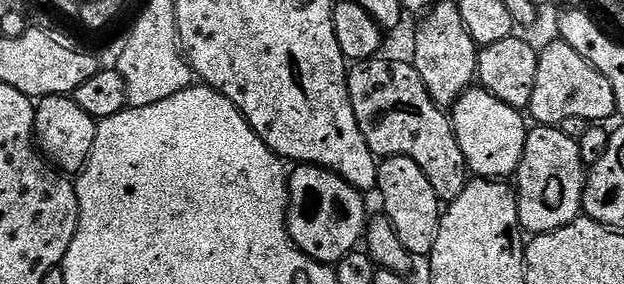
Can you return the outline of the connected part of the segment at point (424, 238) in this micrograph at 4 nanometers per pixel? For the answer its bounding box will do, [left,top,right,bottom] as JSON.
[377,157,441,259]

